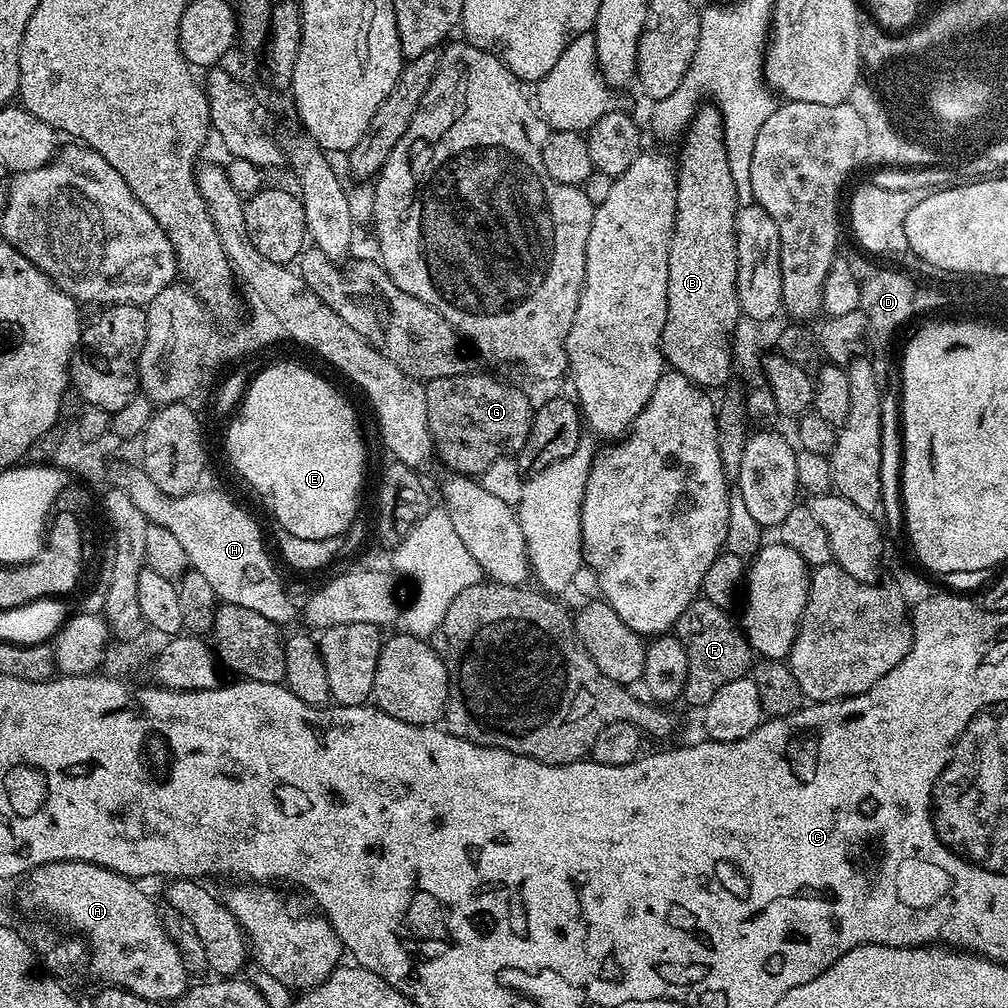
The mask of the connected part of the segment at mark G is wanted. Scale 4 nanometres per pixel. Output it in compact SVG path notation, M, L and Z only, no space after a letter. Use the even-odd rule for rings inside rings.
M469 370L461 376L434 378L424 384L424 393L428 433L432 435L434 456L449 468L449 473L479 477L495 459L519 453L530 434L534 404L528 401L528 396L522 389L515 388L512 384L503 384L492 376L483 376L480 372Z

